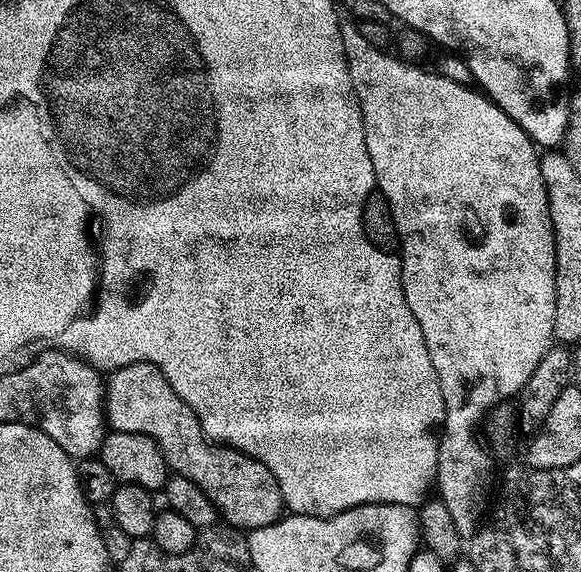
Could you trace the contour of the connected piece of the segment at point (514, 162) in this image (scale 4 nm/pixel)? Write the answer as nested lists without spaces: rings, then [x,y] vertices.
[[[339,18],[338,40],[344,45],[348,78],[354,86],[354,98],[362,110],[362,138],[368,145],[372,179],[377,190],[381,191],[388,201],[398,230],[402,264],[402,296],[408,301],[410,312],[416,316],[420,333],[424,333],[424,345],[428,345],[428,357],[432,357],[432,369],[436,369],[436,377],[440,381],[440,393],[444,397],[446,421],[440,428],[436,495],[447,506],[460,535],[469,537],[480,526],[478,518],[482,514],[483,516],[487,514],[486,498],[490,495],[490,474],[494,471],[494,463],[486,452],[487,444],[480,438],[480,428],[494,406],[513,400],[525,388],[532,377],[532,372],[536,370],[536,365],[540,365],[540,357],[544,357],[544,353],[555,342],[556,245],[552,217],[548,209],[548,193],[544,185],[544,177],[540,173],[542,164],[540,151],[534,140],[524,133],[524,129],[520,129],[520,125],[516,125],[516,121],[512,121],[508,113],[500,110],[490,100],[489,95],[473,86],[457,84],[456,81],[439,74],[437,70],[425,71],[414,63],[393,59],[389,55],[391,53],[389,50],[368,45],[368,41],[364,41],[362,36],[361,26],[353,18]]]

